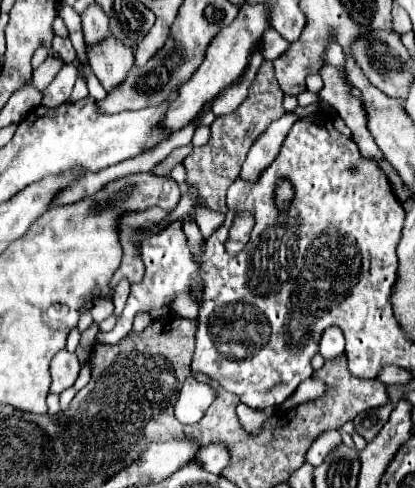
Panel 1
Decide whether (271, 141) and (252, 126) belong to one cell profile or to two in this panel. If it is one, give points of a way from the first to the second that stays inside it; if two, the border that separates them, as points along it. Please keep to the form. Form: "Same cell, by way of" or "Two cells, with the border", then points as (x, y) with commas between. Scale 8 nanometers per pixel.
Two cells, with the border (240, 178), (243, 163), (253, 143), (256, 143), (256, 140), (265, 134), (265, 131), (273, 121), (283, 117), (284, 112)

